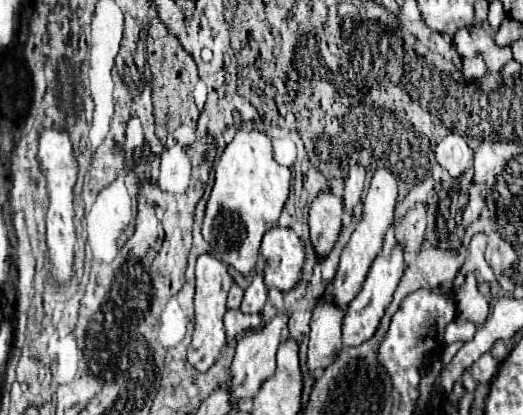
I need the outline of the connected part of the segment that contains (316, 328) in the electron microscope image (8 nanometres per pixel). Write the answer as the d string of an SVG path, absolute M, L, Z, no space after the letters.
M322 300L316 306L316 314L310 322L310 342L308 342L308 360L306 366L310 372L326 368L332 358L336 358L336 352L342 348L340 338L340 324L344 318L344 310L338 306L332 306L332 300L328 304L322 304Z

